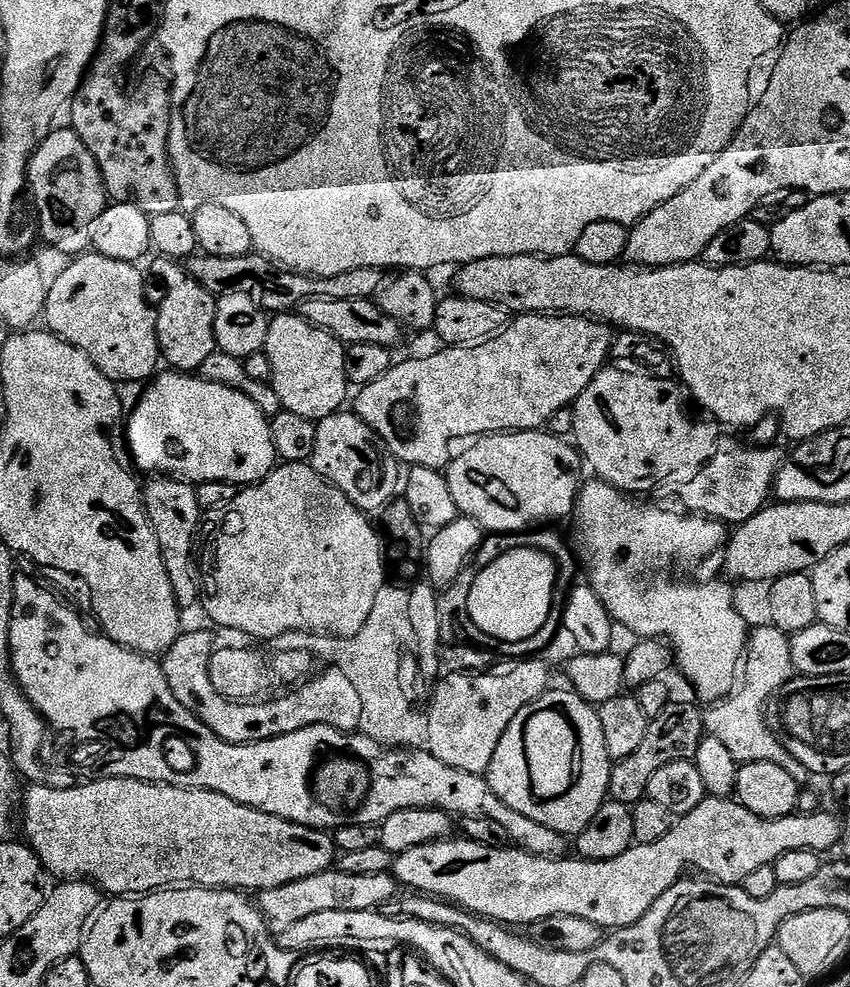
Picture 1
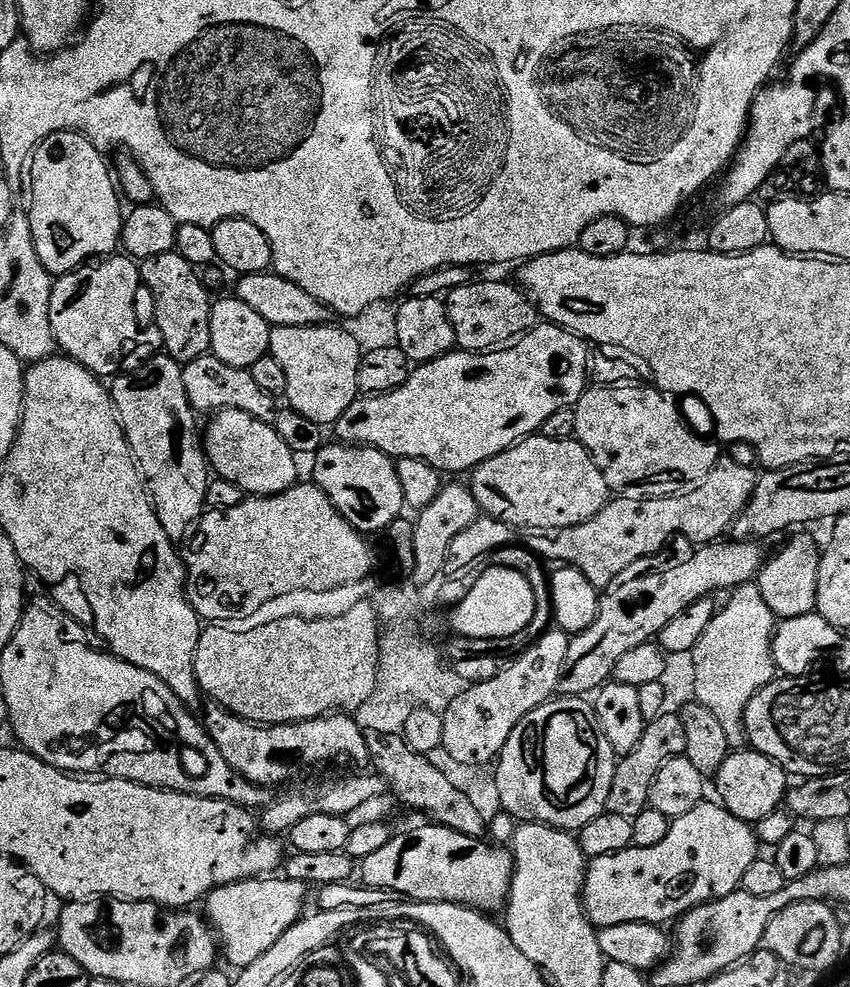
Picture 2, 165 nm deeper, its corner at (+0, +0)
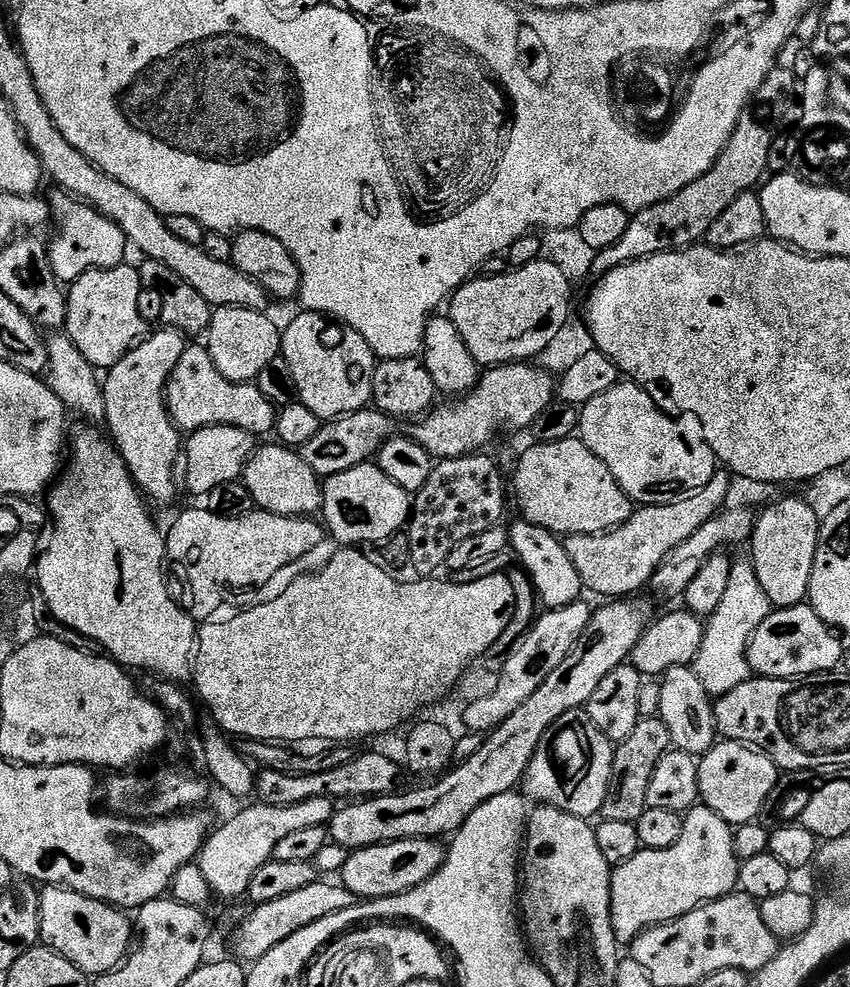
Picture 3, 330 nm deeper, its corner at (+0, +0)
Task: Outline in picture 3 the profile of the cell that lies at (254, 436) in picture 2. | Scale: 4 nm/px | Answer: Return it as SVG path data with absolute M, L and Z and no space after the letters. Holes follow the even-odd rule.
M279 442L271 443L261 443L244 467L242 482L250 490L257 509L279 516L315 517L324 502L321 477L306 466L299 451Z

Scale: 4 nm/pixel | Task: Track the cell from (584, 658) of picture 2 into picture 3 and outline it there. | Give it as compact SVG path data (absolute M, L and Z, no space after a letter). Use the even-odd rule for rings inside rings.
M616 598L605 603L608 604L605 608L597 607L592 613L582 638L578 638L578 642L572 653L566 658L566 662L562 662L562 666L558 666L558 670L554 670L554 674L550 674L550 678L546 678L546 682L542 686L538 686L538 690L534 690L534 694L530 694L530 698L526 698L526 702L522 702L522 706L518 706L518 710L514 710L514 714L510 714L510 718L506 718L506 722L502 722L484 736L478 754L460 760L455 767L443 773L435 782L429 783L432 784L429 788L416 788L413 792L402 793L403 791L401 791L399 794L373 796L337 807L333 811L330 825L331 843L355 850L369 848L375 844L389 844L392 840L444 838L440 836L446 835L445 837L447 837L449 834L455 834L464 825L466 818L470 818L470 814L474 814L474 810L478 810L478 806L482 806L482 802L486 802L490 798L498 798L498 794L513 791L523 781L524 774L530 766L530 758L534 758L534 750L538 750L538 742L542 742L546 730L550 730L550 726L556 723L558 718L562 718L562 714L583 709L590 702L594 690L598 690L602 678L606 678L606 674L610 674L610 670L614 670L631 657L634 646L638 646L638 638L642 638L642 634L648 629L654 616L651 606L640 599L644 598Z

